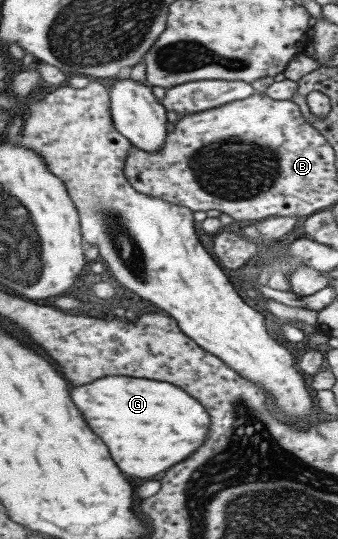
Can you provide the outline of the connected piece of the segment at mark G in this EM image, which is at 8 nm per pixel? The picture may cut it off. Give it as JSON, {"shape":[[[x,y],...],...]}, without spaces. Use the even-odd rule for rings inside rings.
{"shape":[[[101,377],[69,391],[89,429],[107,445],[113,463],[131,477],[151,479],[189,457],[207,437],[209,415],[185,391],[165,381]]]}

